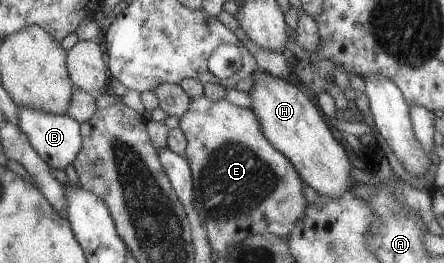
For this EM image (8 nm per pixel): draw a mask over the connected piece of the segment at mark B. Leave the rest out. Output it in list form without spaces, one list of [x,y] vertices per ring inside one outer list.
[[[16,105],[16,111],[20,115],[18,126],[28,135],[30,144],[38,151],[38,154],[50,165],[52,169],[64,170],[68,165],[74,166],[76,157],[79,157],[80,149],[83,149],[83,134],[81,124],[67,115],[59,115],[44,111],[44,109],[34,109],[28,105]]]

